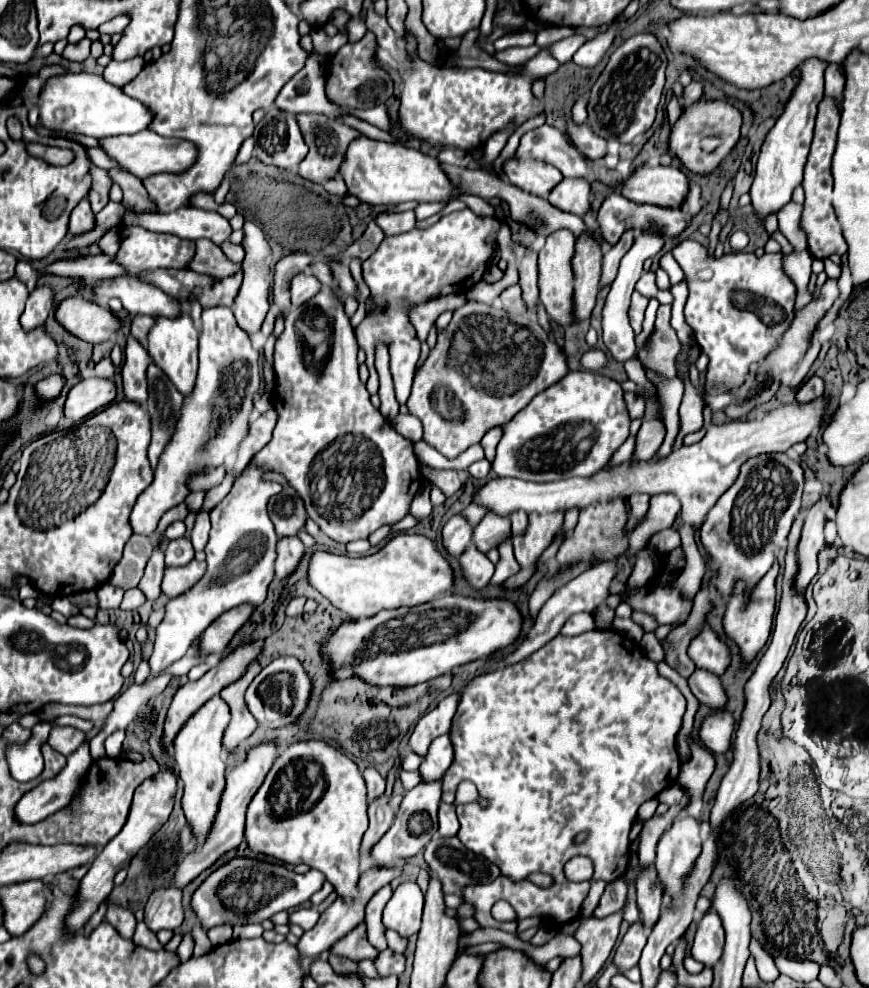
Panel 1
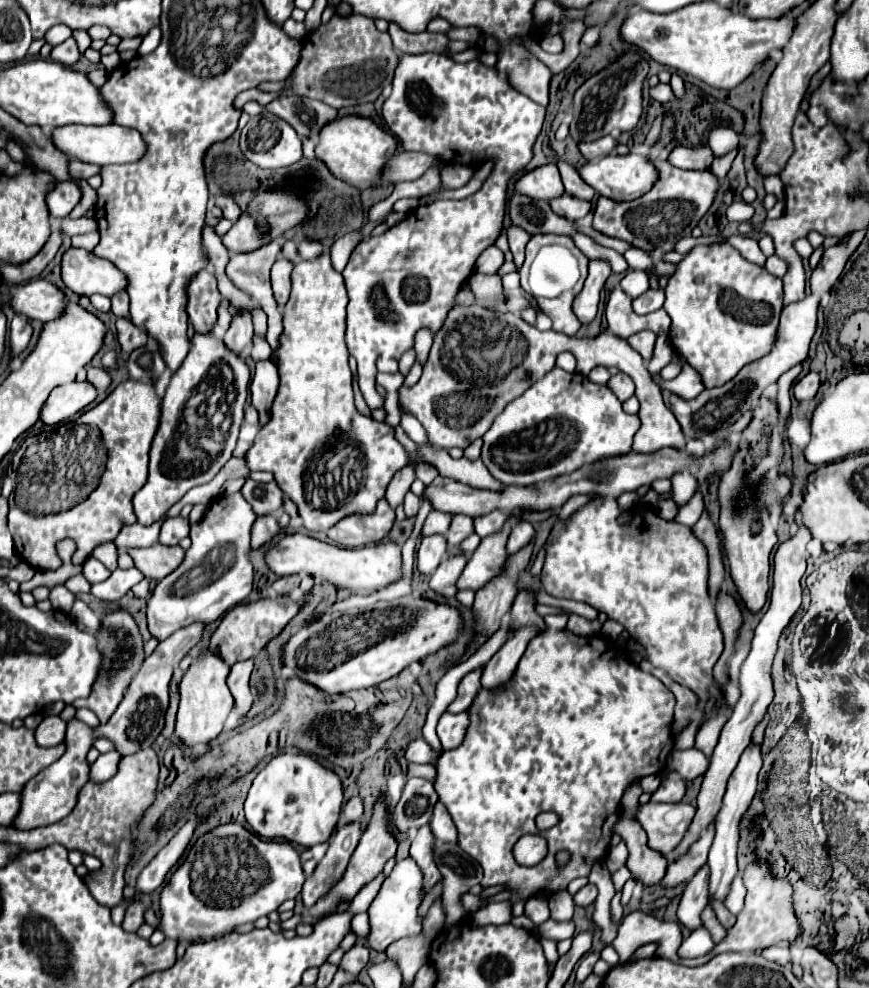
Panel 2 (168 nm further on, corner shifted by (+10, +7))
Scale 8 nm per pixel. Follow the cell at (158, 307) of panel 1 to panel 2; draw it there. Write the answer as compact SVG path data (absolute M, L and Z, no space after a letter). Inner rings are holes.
M75 247L65 251L61 257L61 277L71 291L87 297L93 293L111 297L127 287L125 275L119 273L111 261L97 257L87 249Z

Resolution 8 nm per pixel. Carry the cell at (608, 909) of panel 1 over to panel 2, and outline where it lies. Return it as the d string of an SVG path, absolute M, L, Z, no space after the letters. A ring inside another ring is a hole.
M587 883L585 887L581 887L581 889L575 893L575 905L587 907L587 905L591 905L591 903L595 901L595 897L597 897L597 887L591 885L591 883Z

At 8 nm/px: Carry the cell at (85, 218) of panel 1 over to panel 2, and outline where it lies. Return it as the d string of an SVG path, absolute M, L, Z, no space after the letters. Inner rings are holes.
M55 181L53 189L45 195L51 217L67 217L79 203L79 185L73 181Z

